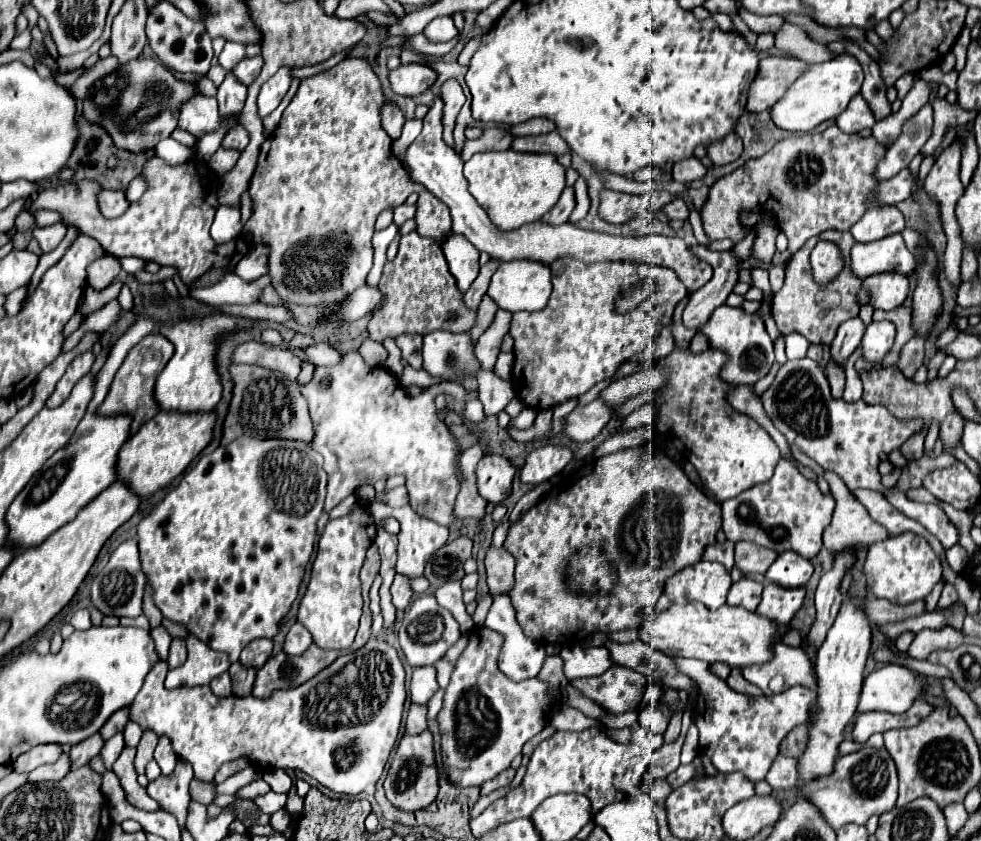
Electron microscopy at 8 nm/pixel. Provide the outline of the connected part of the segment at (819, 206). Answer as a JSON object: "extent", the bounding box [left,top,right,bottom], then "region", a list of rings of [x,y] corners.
{"extent":[699,126,887,252],"region":[[[829,126],[823,132],[785,138],[777,142],[767,154],[747,160],[741,168],[719,178],[709,188],[709,196],[699,210],[703,230],[709,240],[729,238],[733,242],[741,242],[751,230],[741,224],[741,214],[761,212],[761,208],[777,218],[781,232],[789,240],[789,252],[799,250],[811,236],[817,236],[823,230],[849,230],[867,212],[865,200],[873,196],[873,188],[879,184],[879,180],[875,178],[875,168],[885,158],[885,150],[887,148],[881,146],[873,136],[863,138],[859,134],[845,134],[837,126]]]}

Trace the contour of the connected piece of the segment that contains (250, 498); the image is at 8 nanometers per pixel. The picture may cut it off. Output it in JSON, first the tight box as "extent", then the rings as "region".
{"extent":[137,436,327,662],"region":[[[241,436],[233,440],[229,446],[219,446],[215,452],[201,456],[199,462],[183,476],[183,480],[147,514],[139,526],[137,526],[137,538],[139,538],[139,552],[141,552],[141,564],[143,572],[147,576],[147,582],[153,586],[153,600],[163,612],[165,618],[171,618],[175,622],[183,622],[191,634],[195,634],[199,640],[203,640],[209,648],[227,652],[231,662],[239,660],[241,650],[255,638],[273,638],[279,630],[281,618],[289,612],[293,600],[297,598],[299,584],[303,580],[305,566],[311,558],[313,544],[315,544],[315,524],[323,512],[323,502],[327,494],[327,474],[323,470],[323,456],[311,448],[307,442],[297,440],[259,440]]]}

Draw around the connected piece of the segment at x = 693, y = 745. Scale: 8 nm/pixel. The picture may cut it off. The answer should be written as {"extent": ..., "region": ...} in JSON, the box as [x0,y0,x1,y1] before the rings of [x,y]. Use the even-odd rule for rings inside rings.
{"extent":[680,723,699,764],"region":[[[692,723],[687,731],[685,743],[683,745],[683,750],[680,756],[681,764],[689,764],[693,761],[694,757],[698,752],[698,738],[699,731],[695,723]]]}

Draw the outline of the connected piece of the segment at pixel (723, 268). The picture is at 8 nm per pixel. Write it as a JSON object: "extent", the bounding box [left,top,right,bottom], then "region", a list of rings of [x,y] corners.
{"extent":[683,244,739,330],"region":[[[701,244],[689,246],[689,250],[697,258],[713,266],[713,278],[703,288],[691,294],[691,300],[683,310],[683,326],[697,330],[701,328],[701,324],[705,324],[705,320],[709,320],[709,316],[713,314],[717,306],[725,304],[727,296],[731,294],[737,282],[737,260],[739,258],[731,252],[711,252]]]}

